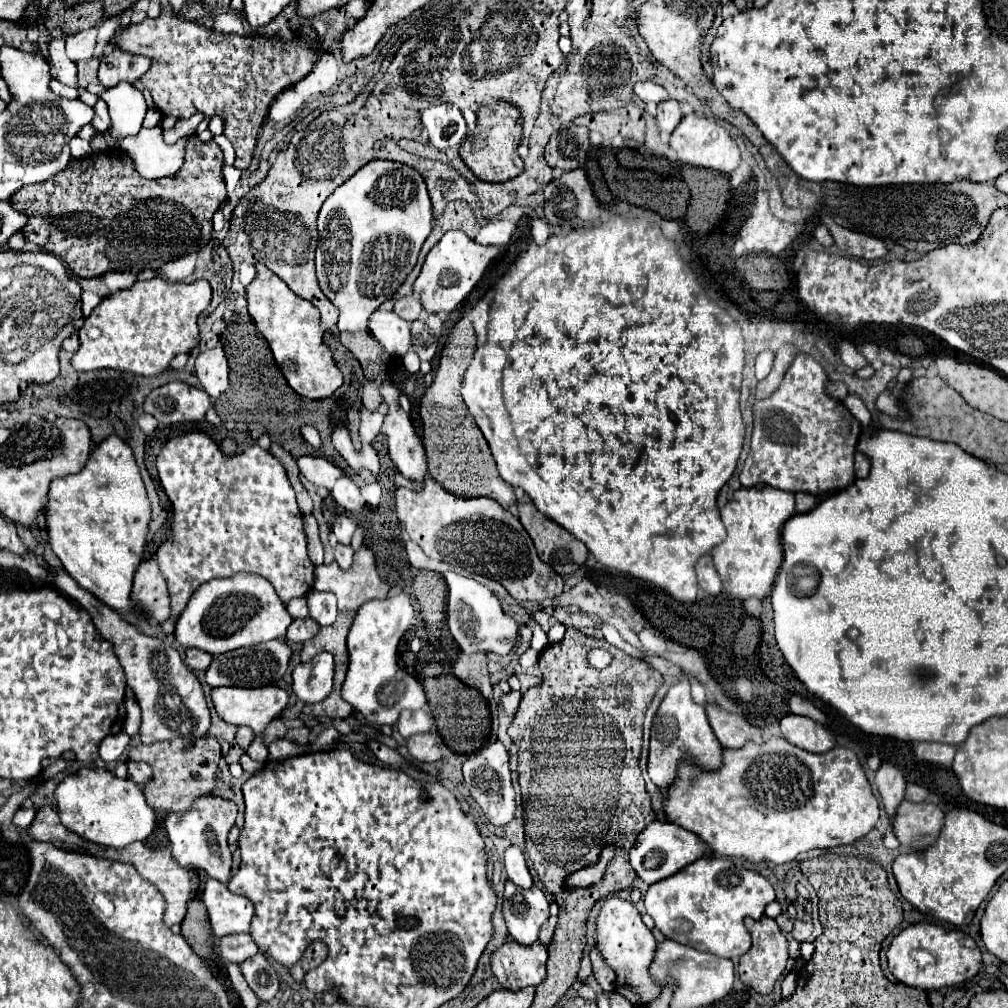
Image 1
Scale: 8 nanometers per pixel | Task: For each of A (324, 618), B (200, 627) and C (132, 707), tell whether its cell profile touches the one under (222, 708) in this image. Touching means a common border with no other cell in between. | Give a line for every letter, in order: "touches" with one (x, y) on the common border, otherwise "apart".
A: apart
B: apart
C: apart

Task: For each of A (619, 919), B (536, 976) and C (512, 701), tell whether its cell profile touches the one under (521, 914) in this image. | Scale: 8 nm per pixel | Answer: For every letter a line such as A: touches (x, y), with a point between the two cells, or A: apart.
A: apart
B: touches (521, 944)
C: apart

